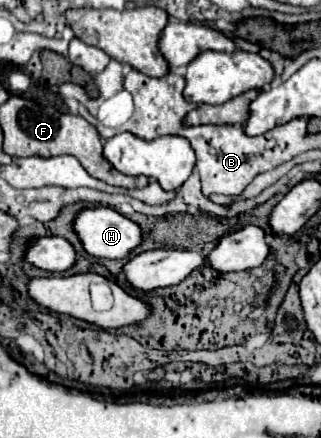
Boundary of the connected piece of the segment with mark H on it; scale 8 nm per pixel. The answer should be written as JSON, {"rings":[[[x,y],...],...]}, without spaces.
{"rings":[[[104,206],[80,212],[80,216],[74,220],[74,232],[78,234],[84,250],[98,258],[126,258],[134,248],[142,244],[142,234],[144,234],[138,222],[122,216],[114,208],[104,208]]]}

